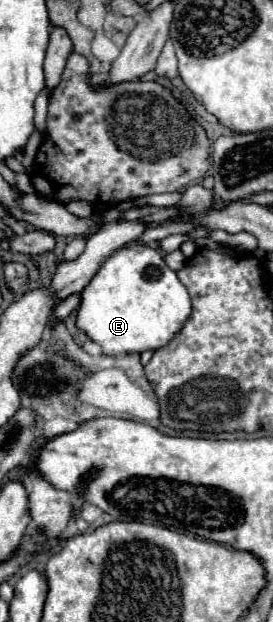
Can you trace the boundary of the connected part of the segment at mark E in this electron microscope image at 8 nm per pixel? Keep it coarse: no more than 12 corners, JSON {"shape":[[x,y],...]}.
{"shape":[[122,247],[82,289],[106,355],[164,347],[190,317],[176,271]]}

